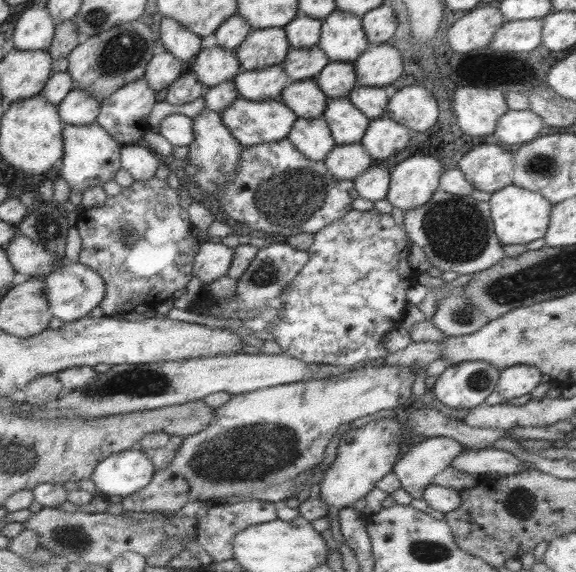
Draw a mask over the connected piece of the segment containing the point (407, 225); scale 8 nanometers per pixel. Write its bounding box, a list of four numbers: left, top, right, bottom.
[402,188,506,273]

